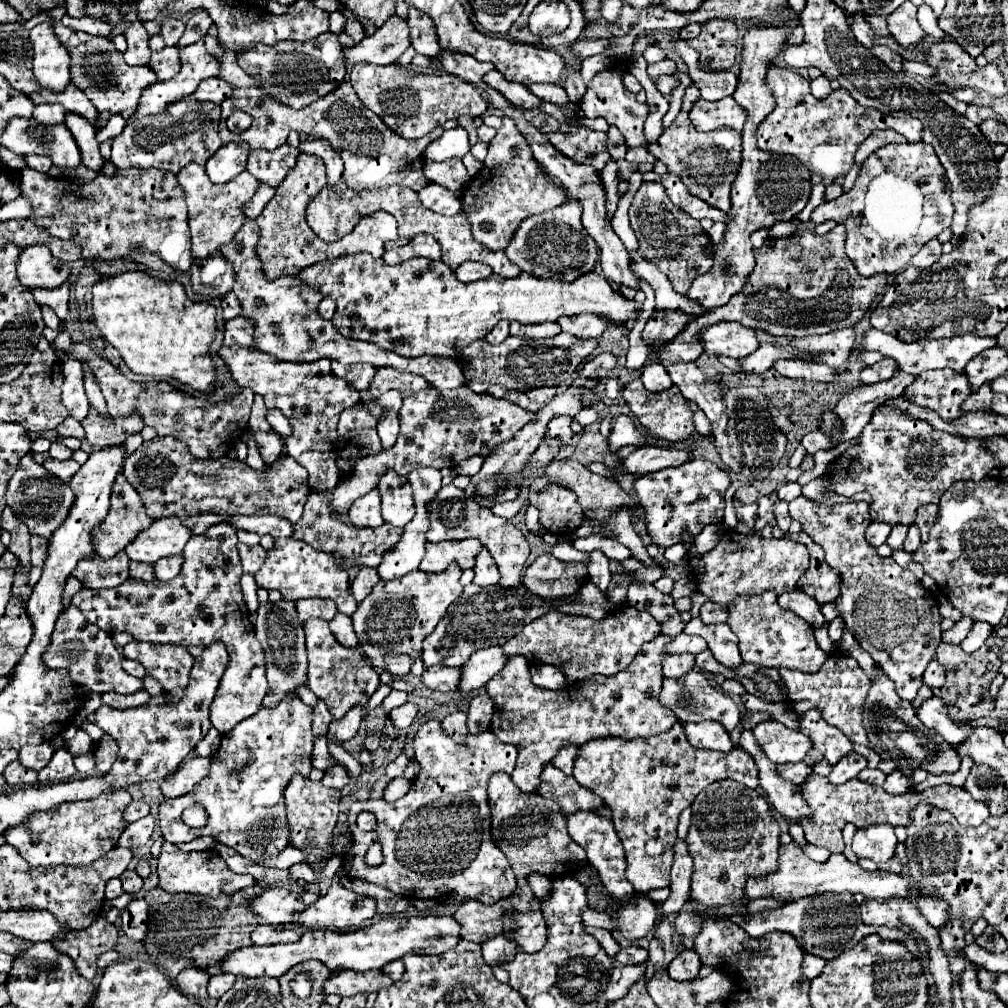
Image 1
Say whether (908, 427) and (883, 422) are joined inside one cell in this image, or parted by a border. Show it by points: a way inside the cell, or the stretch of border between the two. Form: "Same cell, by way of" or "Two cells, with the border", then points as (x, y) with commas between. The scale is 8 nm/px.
Same cell, by way of (895, 424)

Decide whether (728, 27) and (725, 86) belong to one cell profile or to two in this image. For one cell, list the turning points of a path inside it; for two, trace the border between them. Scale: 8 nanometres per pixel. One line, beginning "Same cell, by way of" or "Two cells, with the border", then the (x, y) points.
Two cells, with the border (688, 41), (688, 44), (693, 49), (696, 49), (698, 51), (700, 57), (700, 66), (705, 71), (720, 71), (730, 69)

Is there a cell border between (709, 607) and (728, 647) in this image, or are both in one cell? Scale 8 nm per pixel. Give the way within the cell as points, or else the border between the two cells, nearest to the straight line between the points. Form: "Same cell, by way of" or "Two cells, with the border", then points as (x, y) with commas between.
Two cells, with the border (699, 617), (699, 619), (702, 619), (702, 622), (705, 625), (712, 625), (727, 621)

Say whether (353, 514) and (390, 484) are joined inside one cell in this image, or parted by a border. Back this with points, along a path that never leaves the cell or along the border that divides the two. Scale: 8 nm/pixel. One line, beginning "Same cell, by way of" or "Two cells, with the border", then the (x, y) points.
Two cells, with the border (377, 487), (380, 491), (381, 513), (382, 518), (385, 520), (385, 523)

